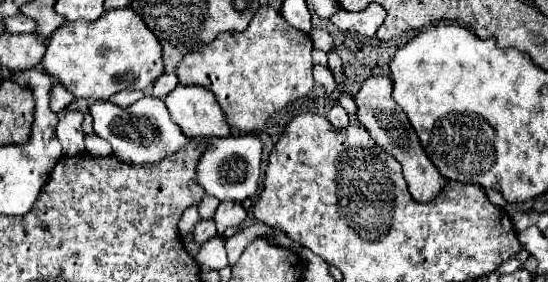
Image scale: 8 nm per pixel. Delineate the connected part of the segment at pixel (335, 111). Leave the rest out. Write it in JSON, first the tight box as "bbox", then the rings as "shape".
{"bbox":[327,105,349,129],"shape":[[[333,105],[331,111],[327,113],[327,121],[331,121],[331,125],[335,129],[343,129],[349,125],[349,117],[347,117],[347,111],[341,107],[341,105]]]}

